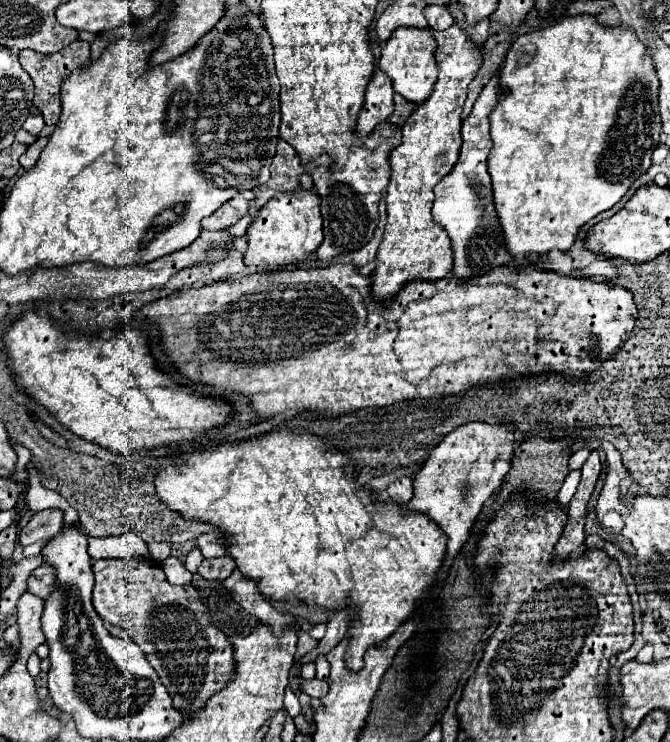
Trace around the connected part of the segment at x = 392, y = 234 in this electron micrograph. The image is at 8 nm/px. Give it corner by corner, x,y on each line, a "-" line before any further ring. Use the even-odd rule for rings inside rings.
457,25
445,31
429,31
437,41
435,59
439,63
439,75
431,97
419,105
401,127
401,145
389,155
391,177
385,193
389,217
375,257
377,267
371,275
371,293
379,303
395,301
397,293
415,279
437,281
451,271
451,241
431,217
433,187
457,161
461,149
461,109
467,87
479,69
481,51

